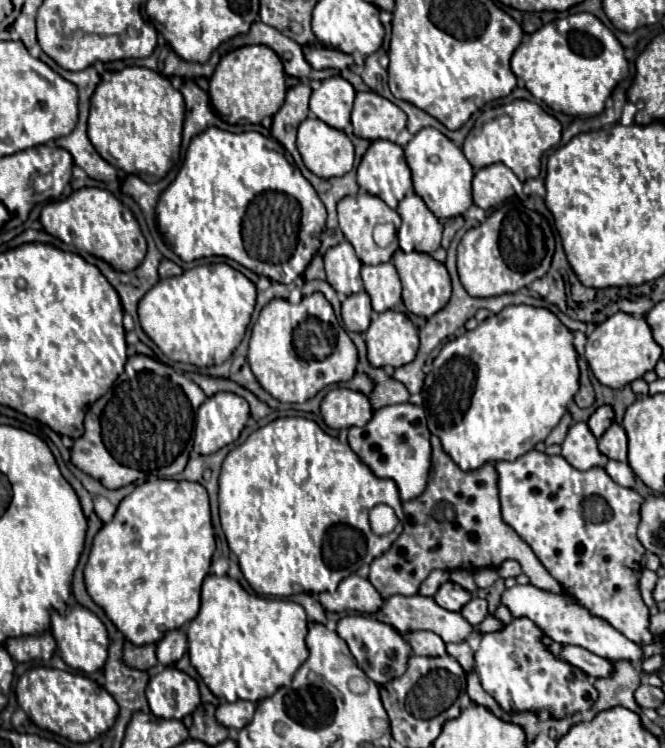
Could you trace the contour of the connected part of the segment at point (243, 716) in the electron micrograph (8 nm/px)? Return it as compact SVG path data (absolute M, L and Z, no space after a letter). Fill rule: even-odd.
M237 700L237 702L221 702L215 710L215 720L225 726L225 728L243 728L245 724L249 724L249 720L253 718L255 712L255 702L247 702L247 700Z

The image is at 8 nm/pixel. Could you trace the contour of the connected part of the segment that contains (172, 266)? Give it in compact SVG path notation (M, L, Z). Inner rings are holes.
M163 260L158 267L158 273L161 278L171 278L171 276L179 276L183 270L175 264L175 262L171 262L171 260Z

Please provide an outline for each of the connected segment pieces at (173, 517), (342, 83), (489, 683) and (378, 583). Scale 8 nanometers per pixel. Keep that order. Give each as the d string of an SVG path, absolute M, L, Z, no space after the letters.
M149 479L121 500L113 520L99 530L99 544L95 536L85 566L85 586L93 602L105 610L125 640L135 646L155 644L165 632L179 630L197 616L201 582L209 572L213 552L215 538L205 488L187 480Z
M331 76L329 80L323 80L317 90L313 90L309 108L319 120L329 124L331 128L345 130L349 126L353 98L353 86L341 76Z
M526 617L513 619L502 630L483 635L475 650L475 672L483 688L505 712L513 708L535 714L547 710L549 716L561 720L589 710L597 702L597 688L581 668L555 656L543 644L543 636L543 630Z
M431 436L431 450L431 472L425 492L403 502L405 520L401 536L393 542L389 552L371 562L369 582L377 588L381 598L387 600L395 594L415 596L421 582L435 568L475 572L479 568L497 568L509 558L521 564L535 588L563 594L561 584L543 568L529 544L503 522L495 466L485 464L479 470L463 472L443 450L437 436Z

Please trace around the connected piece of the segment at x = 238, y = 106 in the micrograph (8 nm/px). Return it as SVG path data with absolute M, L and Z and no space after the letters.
M245 46L237 52L229 52L227 56L221 58L221 62L217 64L211 80L209 80L209 98L213 108L219 112L219 116L227 122L227 124L259 124L263 118L273 116L281 104L285 102L285 72L283 72L283 64L279 60L279 56L265 46Z

